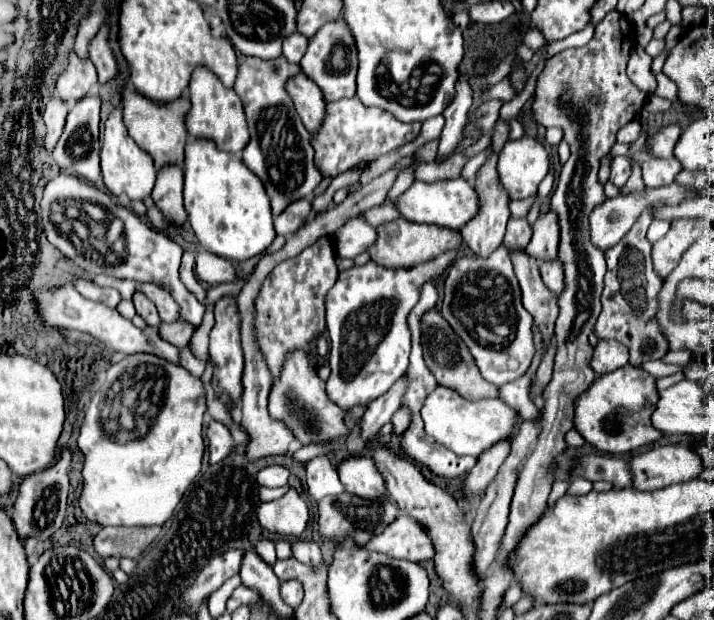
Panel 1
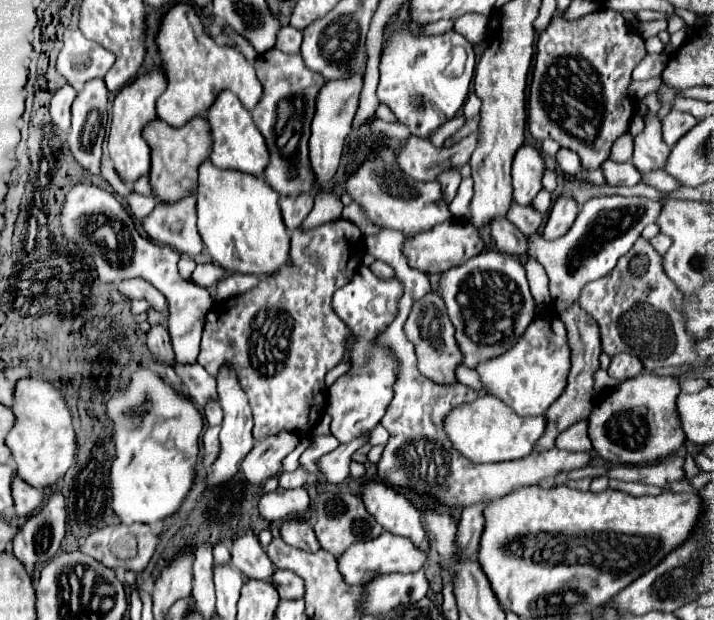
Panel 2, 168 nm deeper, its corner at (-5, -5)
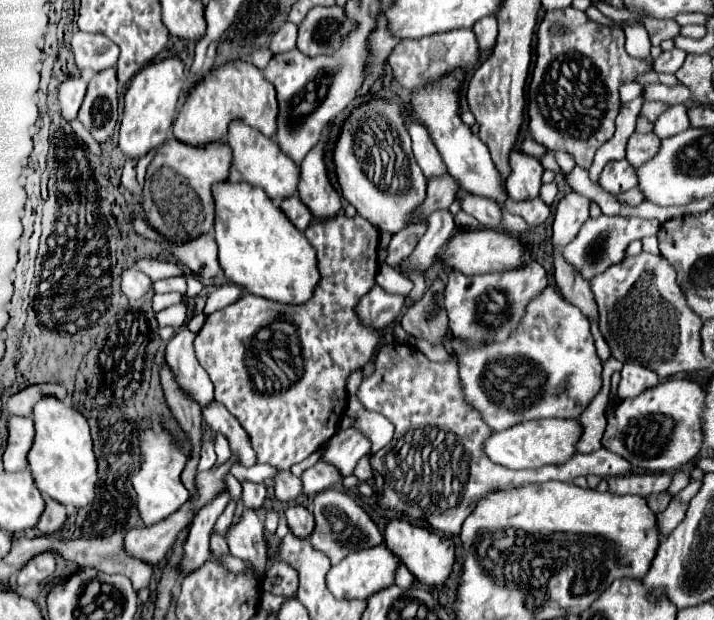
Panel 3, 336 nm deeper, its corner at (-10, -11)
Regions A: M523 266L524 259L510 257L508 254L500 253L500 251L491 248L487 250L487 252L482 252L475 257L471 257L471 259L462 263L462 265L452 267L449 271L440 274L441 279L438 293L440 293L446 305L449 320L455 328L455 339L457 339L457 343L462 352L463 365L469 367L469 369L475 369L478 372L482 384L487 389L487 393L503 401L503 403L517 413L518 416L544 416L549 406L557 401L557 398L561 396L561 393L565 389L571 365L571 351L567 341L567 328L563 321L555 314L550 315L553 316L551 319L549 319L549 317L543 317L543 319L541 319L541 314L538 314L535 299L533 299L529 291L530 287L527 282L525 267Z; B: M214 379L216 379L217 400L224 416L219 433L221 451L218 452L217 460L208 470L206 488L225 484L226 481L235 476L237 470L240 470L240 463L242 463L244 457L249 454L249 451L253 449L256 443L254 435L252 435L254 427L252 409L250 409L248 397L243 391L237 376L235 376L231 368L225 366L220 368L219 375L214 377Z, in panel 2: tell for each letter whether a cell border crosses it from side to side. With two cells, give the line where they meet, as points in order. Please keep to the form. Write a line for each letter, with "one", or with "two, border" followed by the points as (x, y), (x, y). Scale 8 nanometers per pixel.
A: two, border (537, 313), (524, 330), (522, 336), (510, 349), (499, 356), (482, 361), (476, 369)
B: one

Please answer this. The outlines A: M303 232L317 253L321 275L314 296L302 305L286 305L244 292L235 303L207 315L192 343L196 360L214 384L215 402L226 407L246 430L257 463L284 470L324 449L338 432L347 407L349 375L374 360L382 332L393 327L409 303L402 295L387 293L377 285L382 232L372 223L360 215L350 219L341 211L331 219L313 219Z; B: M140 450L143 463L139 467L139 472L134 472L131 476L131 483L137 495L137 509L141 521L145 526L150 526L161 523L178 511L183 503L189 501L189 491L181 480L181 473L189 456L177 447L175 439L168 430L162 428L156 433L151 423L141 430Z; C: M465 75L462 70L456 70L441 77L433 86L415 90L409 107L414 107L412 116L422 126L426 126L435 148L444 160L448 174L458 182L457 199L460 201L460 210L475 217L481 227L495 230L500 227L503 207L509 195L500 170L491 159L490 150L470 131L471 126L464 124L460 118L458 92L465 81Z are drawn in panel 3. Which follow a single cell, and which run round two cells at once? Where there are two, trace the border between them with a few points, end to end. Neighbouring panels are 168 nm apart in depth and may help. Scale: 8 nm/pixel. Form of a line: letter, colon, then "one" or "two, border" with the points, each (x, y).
A: two, border (376, 285), (358, 301), (356, 314), (362, 322), (381, 332)
B: one
C: two, border (459, 190), (491, 198), (502, 208)

